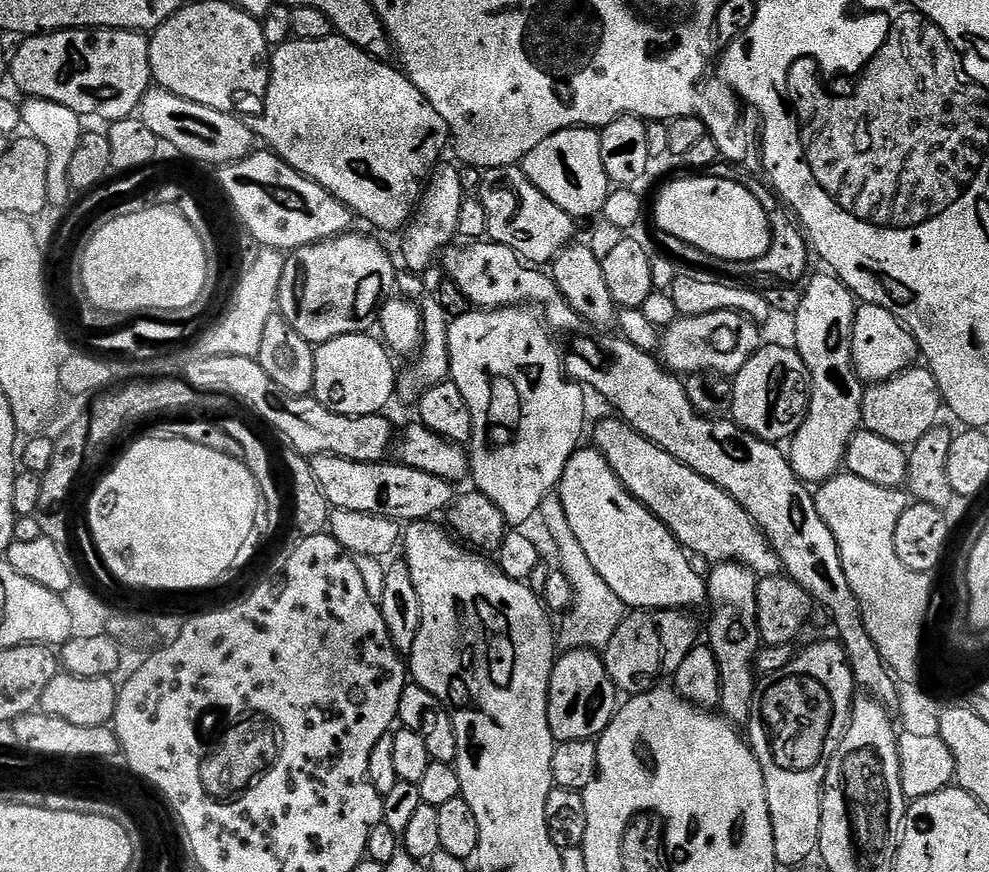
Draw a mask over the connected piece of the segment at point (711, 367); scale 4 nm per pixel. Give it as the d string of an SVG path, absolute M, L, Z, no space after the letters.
M715 312L701 316L678 318L663 329L658 352L665 368L676 374L714 372L731 377L746 366L749 358L761 347L757 321L741 316L739 312Z

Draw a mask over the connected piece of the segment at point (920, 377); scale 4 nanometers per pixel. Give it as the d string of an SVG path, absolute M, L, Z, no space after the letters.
M913 366L899 372L894 378L883 380L864 389L862 402L862 424L865 429L890 442L911 446L932 428L937 427L942 412L940 387L927 366Z

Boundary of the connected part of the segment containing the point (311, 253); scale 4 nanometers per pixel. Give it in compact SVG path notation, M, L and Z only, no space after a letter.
M352 235L297 248L285 259L278 312L313 346L346 334L375 329L380 309L393 295L396 268L387 250L368 236Z

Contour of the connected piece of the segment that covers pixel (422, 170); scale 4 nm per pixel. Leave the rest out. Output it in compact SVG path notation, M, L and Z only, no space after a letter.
M333 34L321 40L297 40L295 38L287 40L285 44L279 45L271 53L268 90L262 97L264 113L261 114L260 121L254 124L254 132L259 139L261 136L269 144L265 145L281 160L285 160L295 172L302 173L303 176L310 178L330 194L334 194L334 198L341 200L359 219L361 216L366 223L392 232L395 228L403 229L411 220L432 172L441 163L440 155L443 154L444 147L449 147L450 133L442 114L438 114L438 110L434 110L434 106L430 106L430 102L422 94L422 90L418 90L418 86L414 86L414 82L410 82L410 78L404 75L399 67L391 68L390 65L384 63L388 62L370 55L369 52L363 52L358 46L354 46L339 34Z

